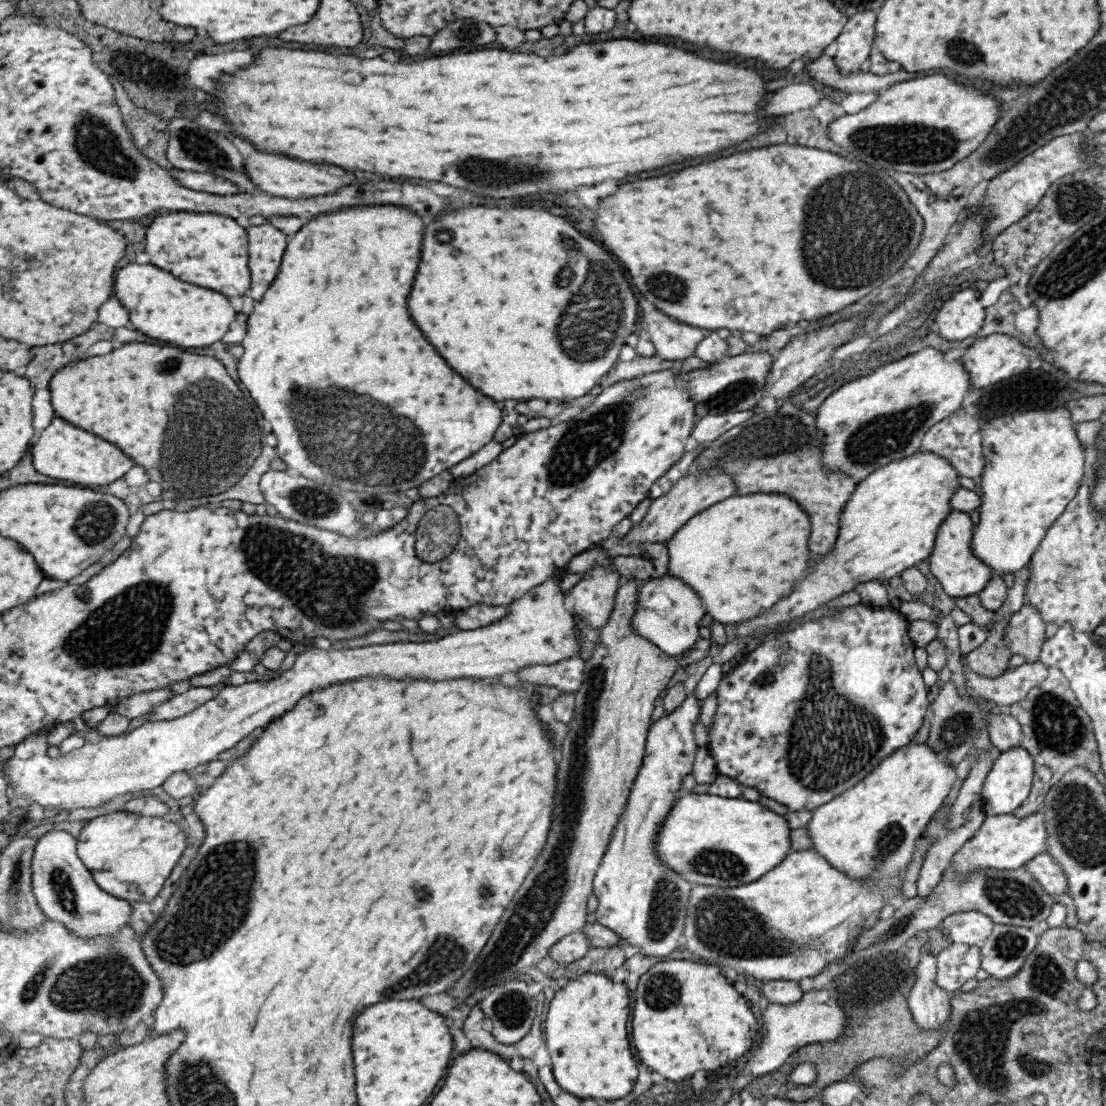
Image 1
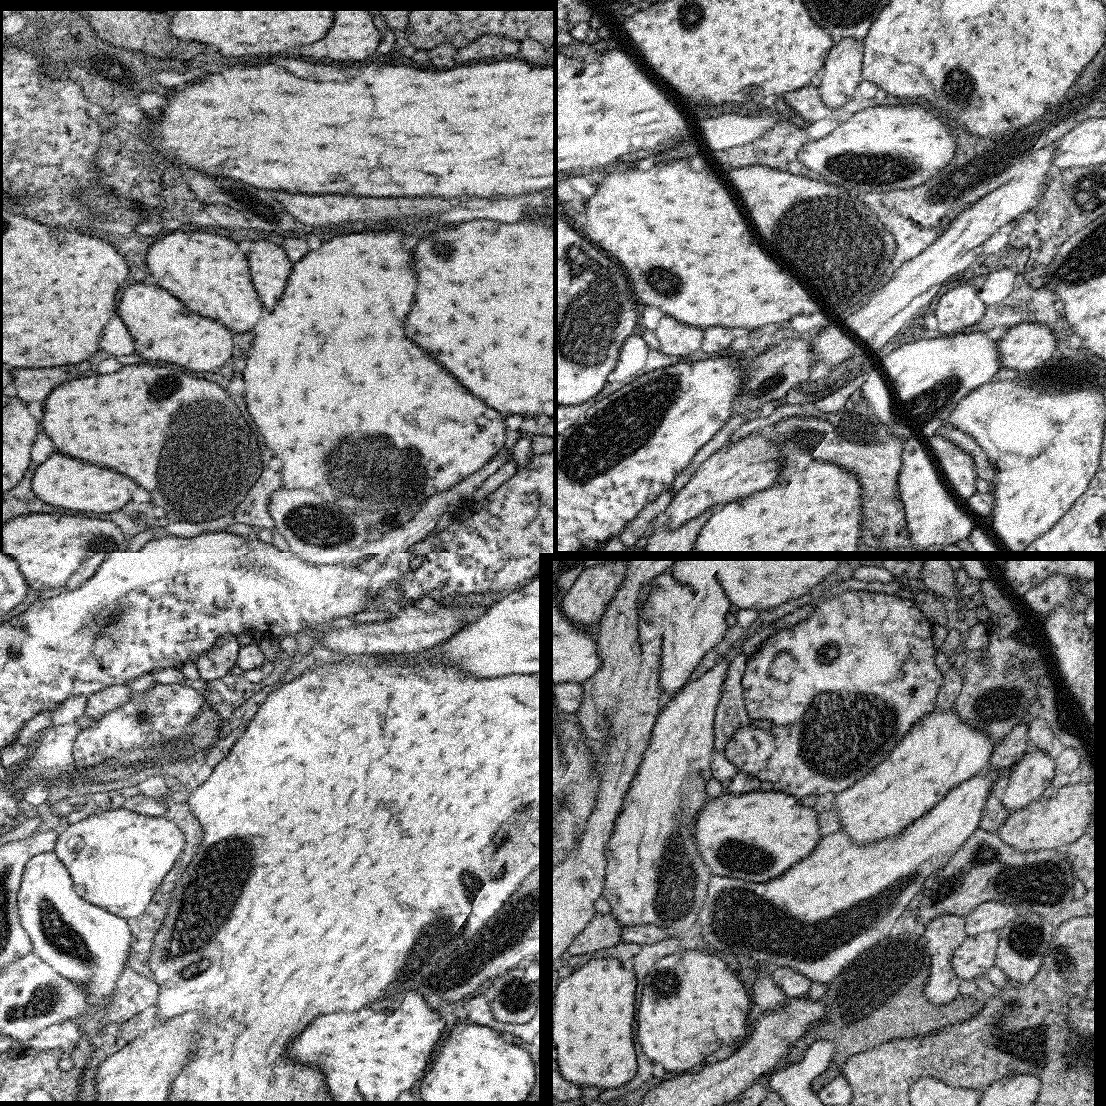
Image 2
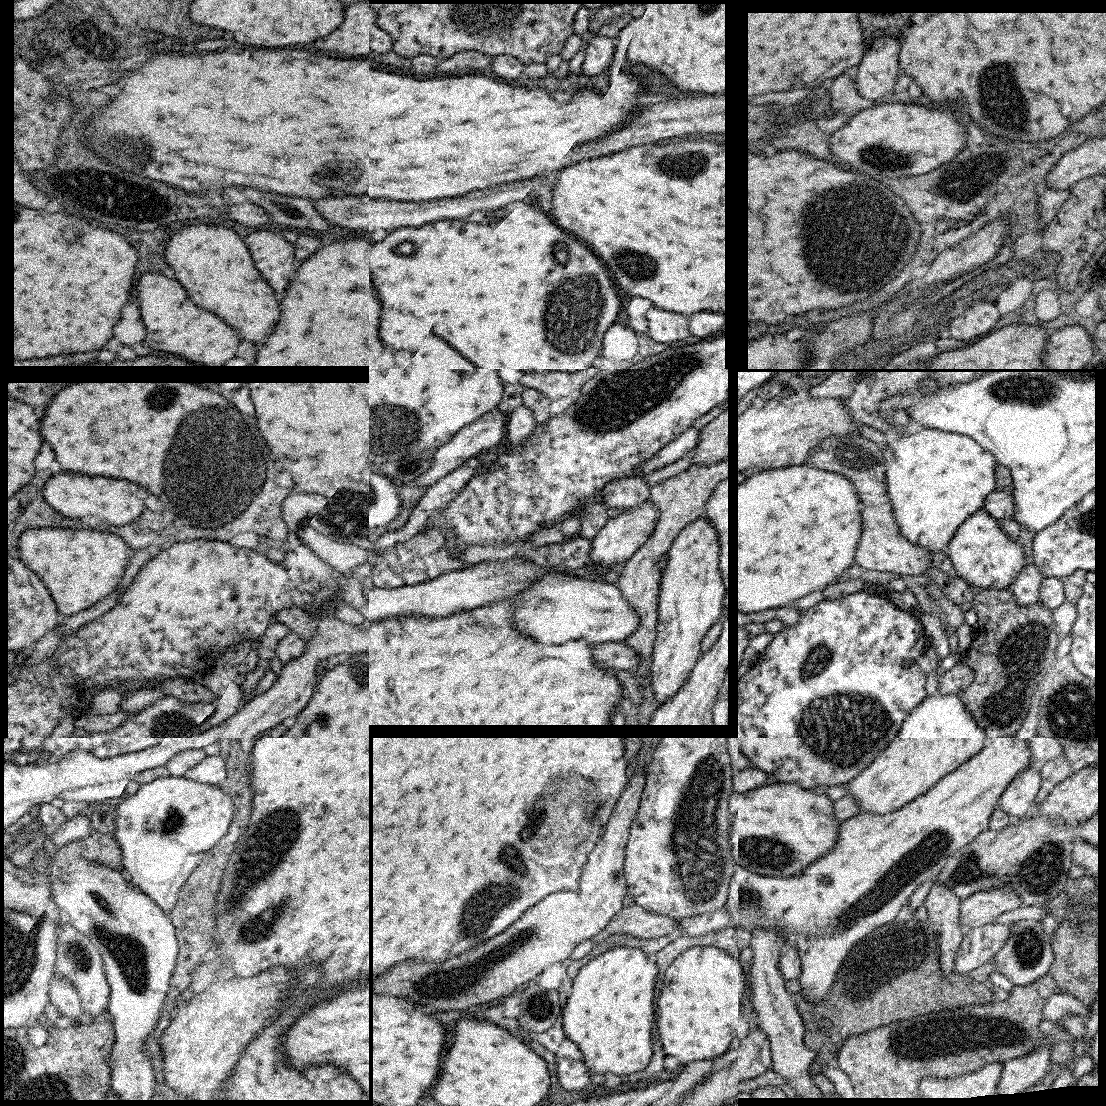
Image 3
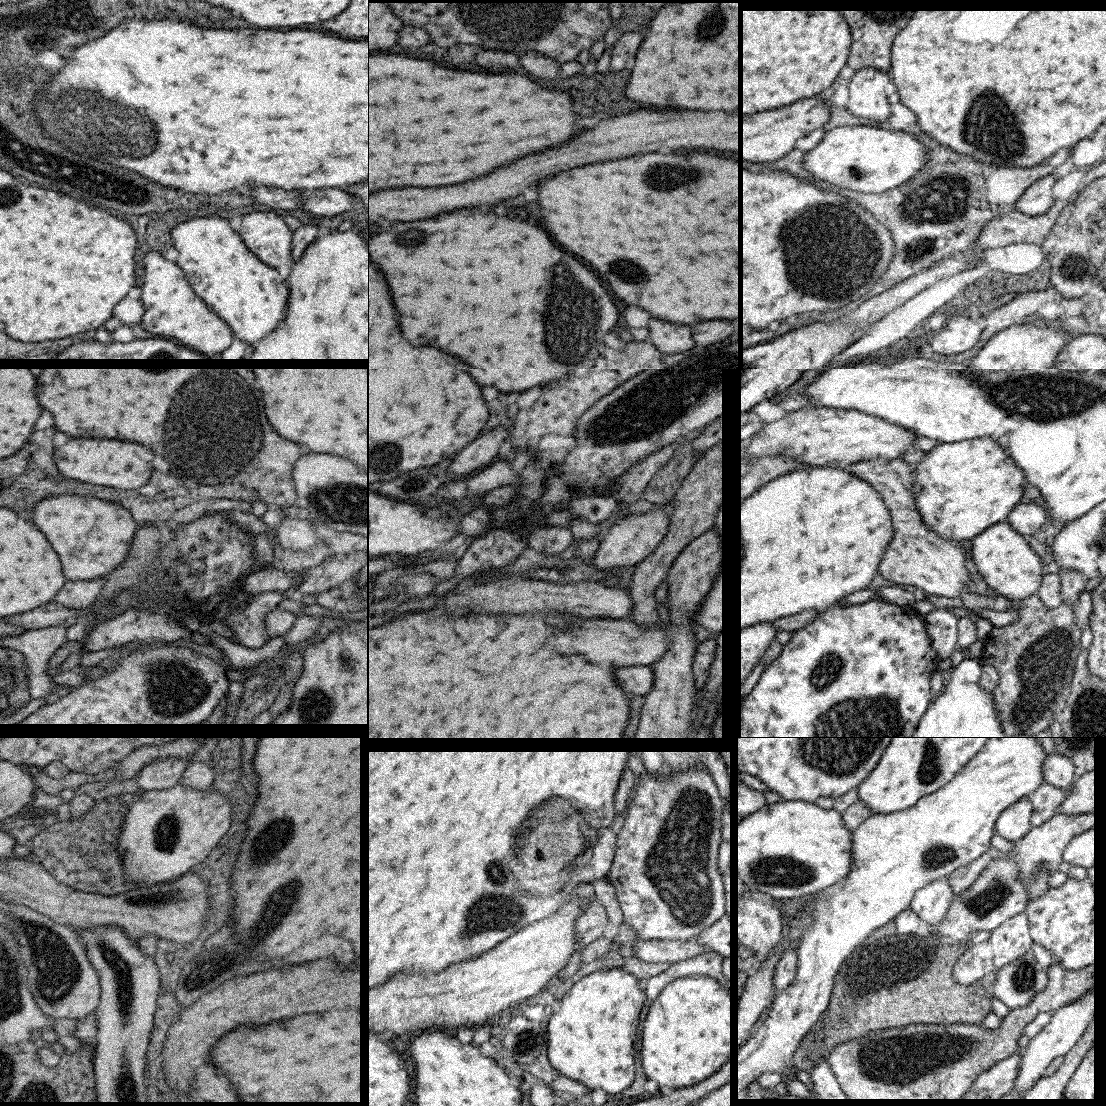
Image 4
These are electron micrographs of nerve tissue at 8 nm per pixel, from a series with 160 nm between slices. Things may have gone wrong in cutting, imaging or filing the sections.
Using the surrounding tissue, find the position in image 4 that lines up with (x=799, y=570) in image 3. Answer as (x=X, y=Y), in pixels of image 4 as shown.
(x=805, y=578)

